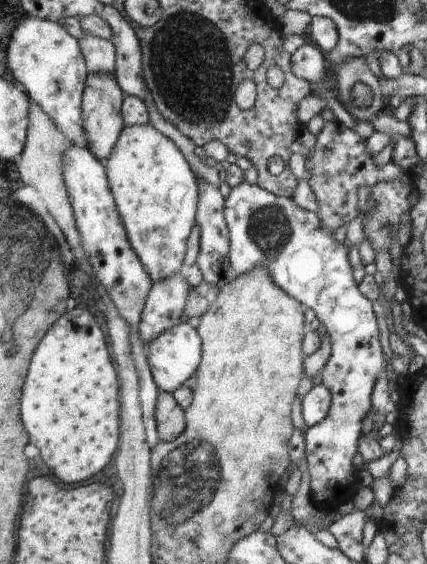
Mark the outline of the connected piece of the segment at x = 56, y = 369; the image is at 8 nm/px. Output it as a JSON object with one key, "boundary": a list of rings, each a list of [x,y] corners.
{"boundary":[[[75,307],[71,311],[65,311],[65,315],[61,315],[59,321],[55,323],[44,335],[43,341],[36,347],[36,353],[32,355],[33,365],[28,366],[28,375],[25,380],[25,399],[21,399],[21,415],[25,415],[25,431],[29,431],[29,435],[33,435],[33,445],[39,449],[43,463],[55,473],[57,479],[61,479],[66,485],[75,485],[75,483],[83,483],[89,477],[93,477],[95,473],[99,473],[115,455],[117,451],[117,443],[120,443],[119,431],[119,407],[117,407],[117,374],[113,371],[111,359],[107,355],[107,347],[105,347],[105,337],[97,325],[97,321],[93,319],[93,315],[89,311],[85,311],[83,307]]]}

